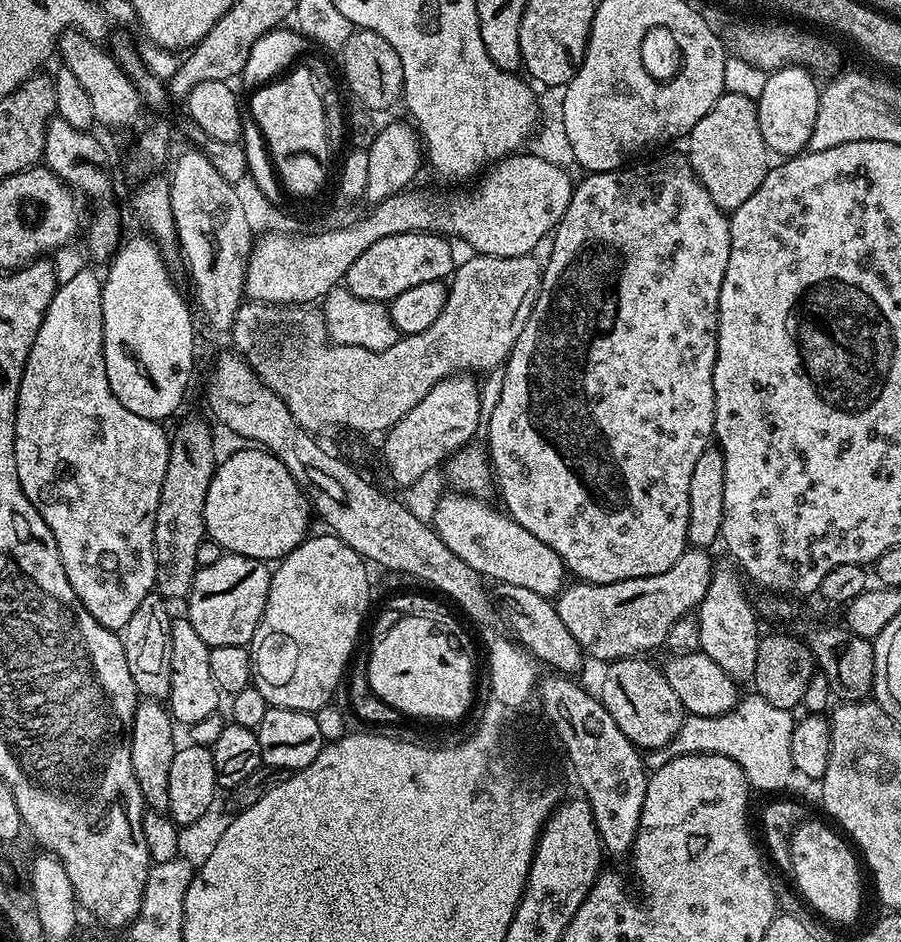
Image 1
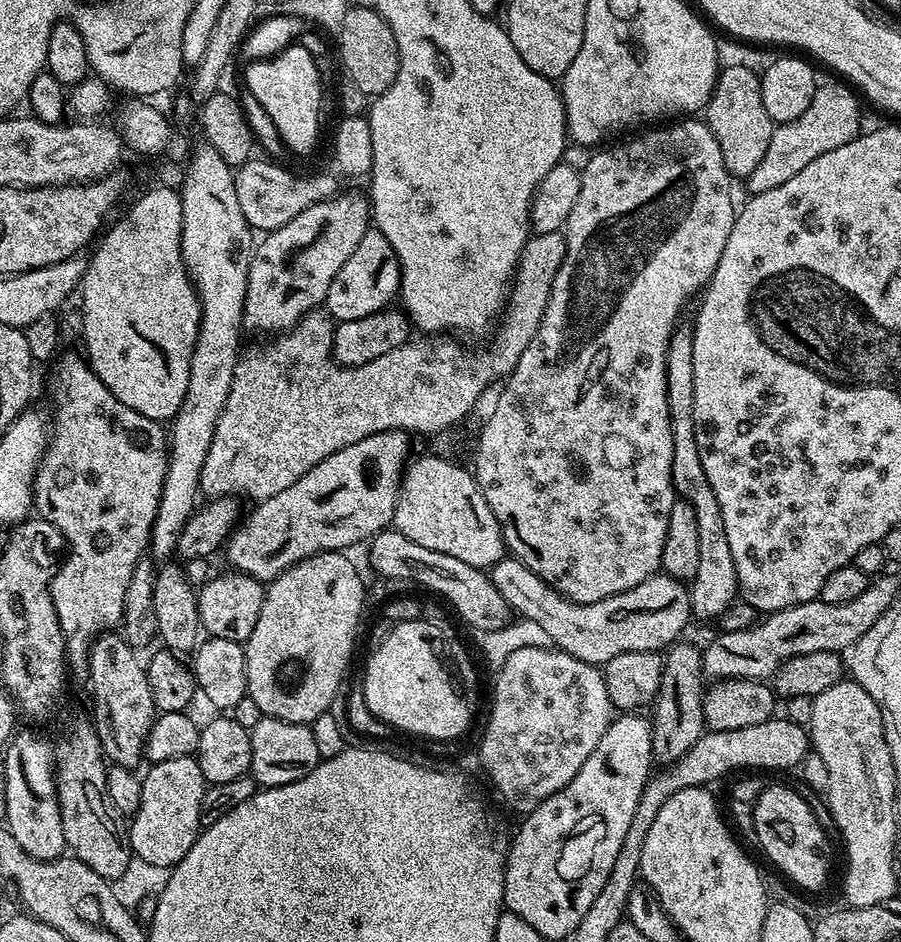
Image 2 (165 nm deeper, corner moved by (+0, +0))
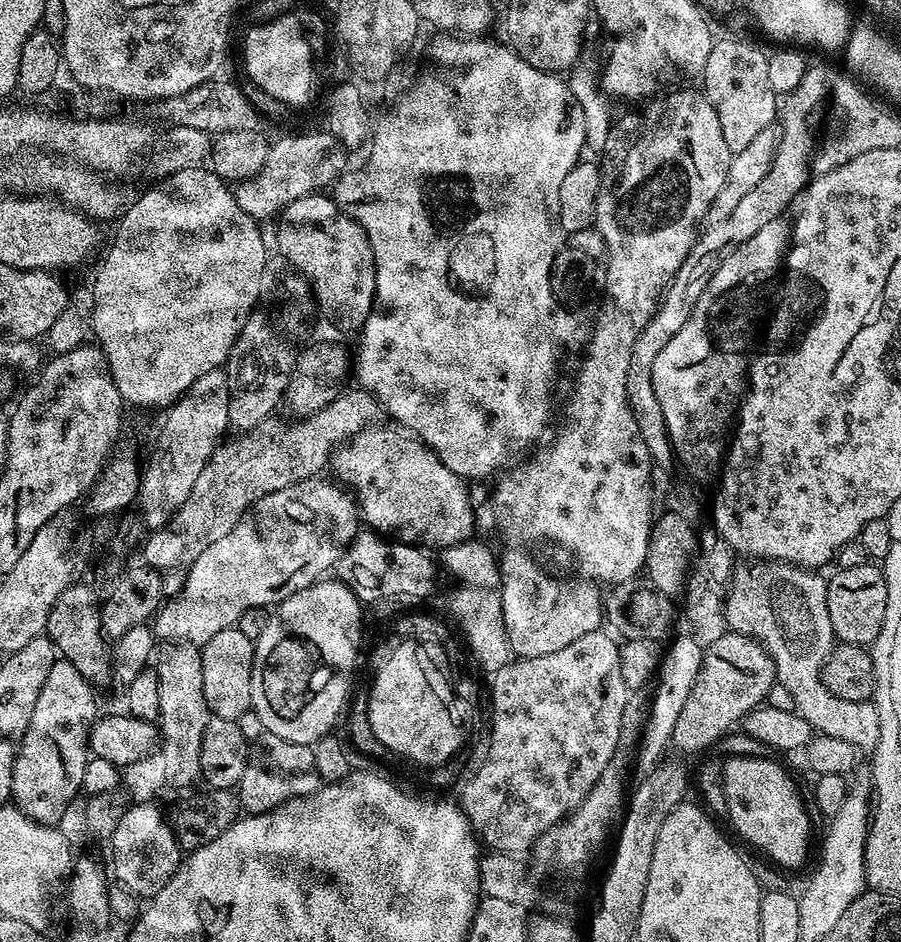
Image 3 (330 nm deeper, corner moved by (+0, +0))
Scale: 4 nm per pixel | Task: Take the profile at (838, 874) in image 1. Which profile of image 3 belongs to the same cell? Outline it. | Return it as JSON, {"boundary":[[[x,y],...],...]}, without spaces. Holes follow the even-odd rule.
{"boundary":[[[732,756],[724,763],[724,794],[727,819],[732,819],[736,832],[744,840],[749,840],[756,848],[761,848],[767,859],[781,869],[796,868],[808,856],[808,835],[812,828],[808,825],[808,812],[804,809],[804,800],[792,781],[792,776],[780,764],[772,760],[763,760],[760,756]]]}

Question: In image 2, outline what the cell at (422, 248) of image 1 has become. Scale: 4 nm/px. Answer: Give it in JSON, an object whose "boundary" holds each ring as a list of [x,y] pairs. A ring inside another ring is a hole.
{"boundary":[[[375,226],[369,227],[366,234],[362,234],[362,242],[358,242],[358,250],[346,258],[346,266],[338,270],[334,282],[328,291],[326,311],[333,321],[353,320],[354,318],[366,318],[366,314],[374,314],[389,307],[397,299],[400,290],[400,263],[390,246],[386,242],[386,234],[382,234]]]}

